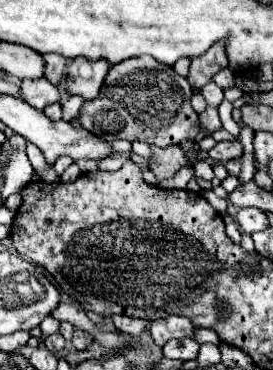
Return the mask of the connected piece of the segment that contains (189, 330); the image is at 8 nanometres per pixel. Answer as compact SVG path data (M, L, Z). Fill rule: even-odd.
M170 315L164 319L156 319L150 323L150 333L156 345L164 345L170 339L184 339L184 337L194 337L196 335L196 327L192 325L192 321L188 321L188 317L180 317L180 315Z

